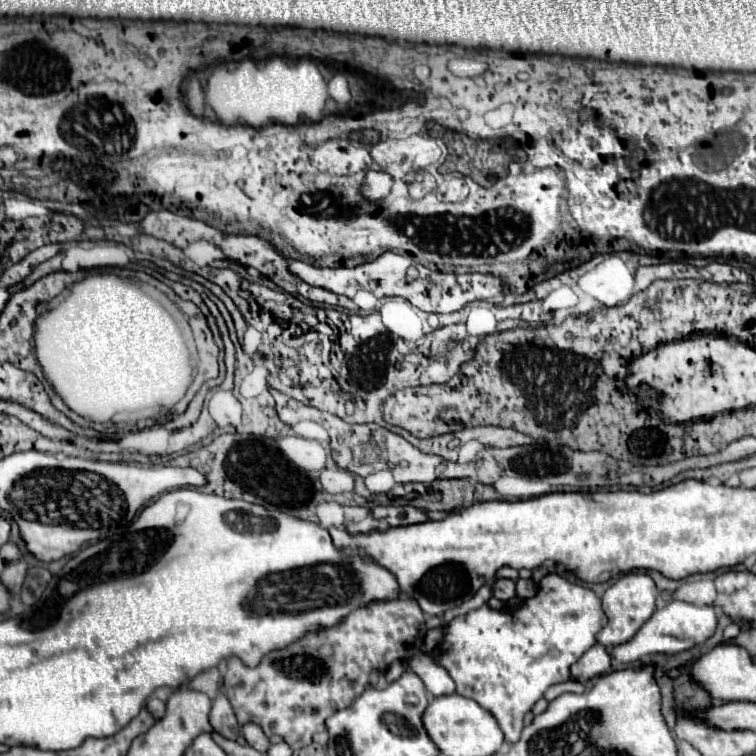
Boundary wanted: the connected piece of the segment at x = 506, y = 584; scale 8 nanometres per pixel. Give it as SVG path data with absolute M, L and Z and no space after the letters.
M499 579L493 585L493 595L501 601L509 601L515 597L515 581L511 579Z

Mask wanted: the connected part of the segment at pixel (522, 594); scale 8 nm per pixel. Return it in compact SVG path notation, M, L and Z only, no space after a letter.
M517 579L517 597L519 599L529 599L531 595L537 593L537 583L535 581L525 581L525 579Z

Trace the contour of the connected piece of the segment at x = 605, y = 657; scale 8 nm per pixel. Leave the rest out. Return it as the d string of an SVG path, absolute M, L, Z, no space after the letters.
M595 643L577 663L571 665L571 679L579 683L587 683L589 679L605 673L611 667L611 657L607 647Z

